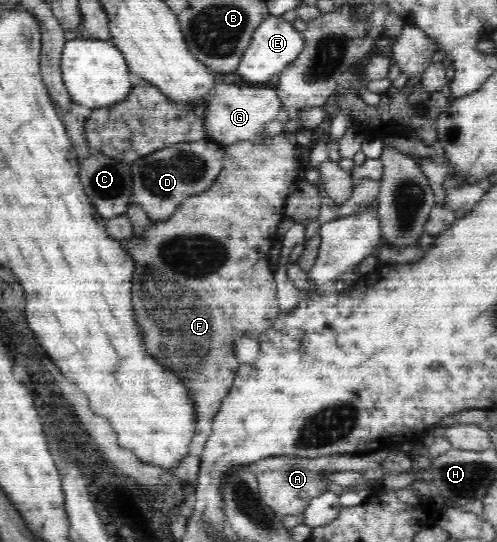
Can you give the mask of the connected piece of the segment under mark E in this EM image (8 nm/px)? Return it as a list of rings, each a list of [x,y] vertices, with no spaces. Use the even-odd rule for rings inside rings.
[[[269,16],[258,26],[253,34],[250,46],[246,48],[234,74],[243,76],[249,82],[265,82],[271,76],[283,72],[294,62],[305,46],[305,37],[302,32],[293,27],[293,22],[285,21],[281,16]]]

